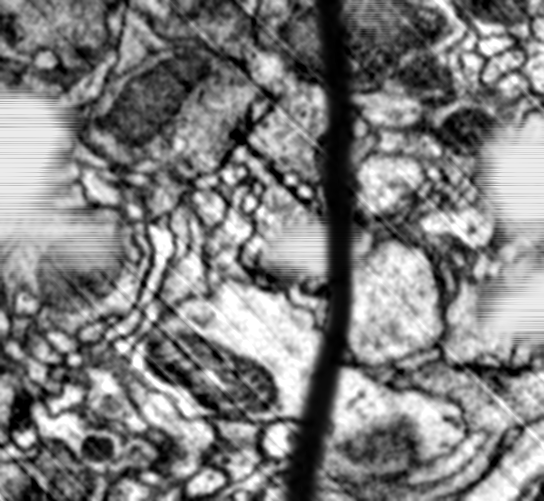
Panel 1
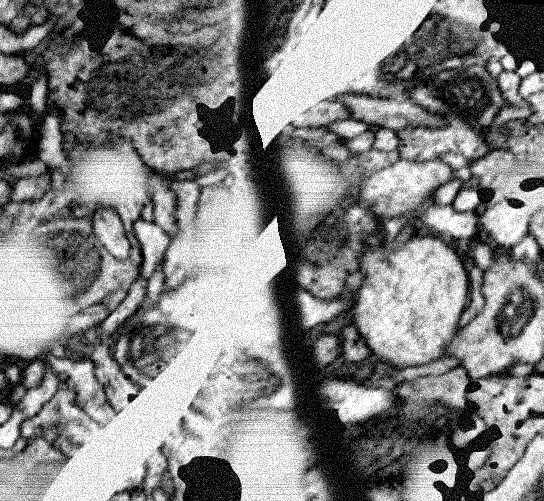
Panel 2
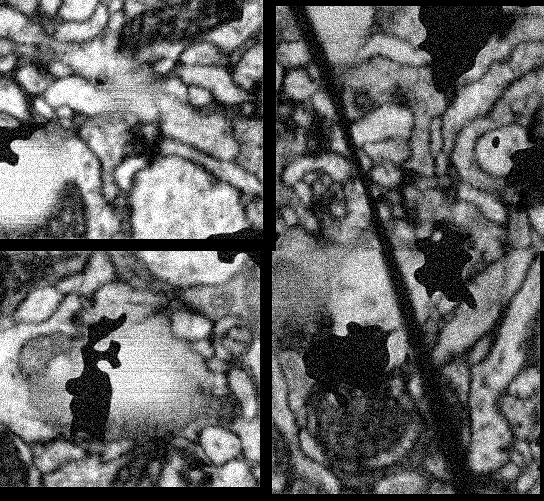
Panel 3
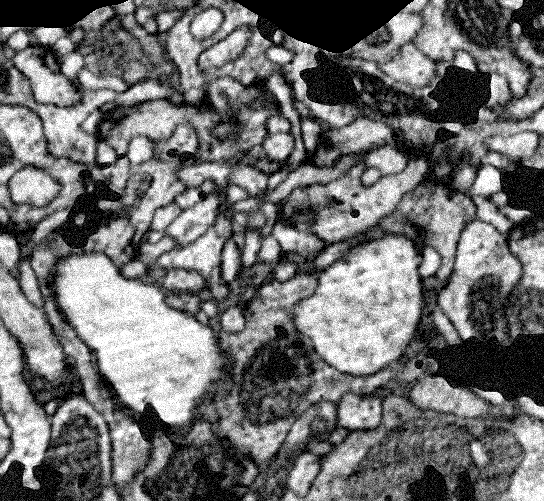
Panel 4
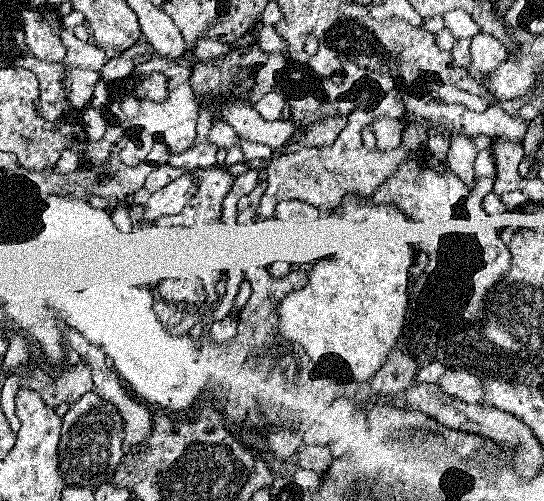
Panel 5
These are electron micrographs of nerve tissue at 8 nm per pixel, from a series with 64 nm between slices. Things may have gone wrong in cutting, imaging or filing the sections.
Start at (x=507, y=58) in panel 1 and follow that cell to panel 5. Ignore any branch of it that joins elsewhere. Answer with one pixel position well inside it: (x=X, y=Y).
(x=487, y=53)

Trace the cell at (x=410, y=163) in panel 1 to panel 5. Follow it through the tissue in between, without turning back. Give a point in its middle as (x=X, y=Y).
(x=322, y=177)

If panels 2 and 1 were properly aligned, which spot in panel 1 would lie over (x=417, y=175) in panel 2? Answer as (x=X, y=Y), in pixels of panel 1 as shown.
(x=386, y=169)

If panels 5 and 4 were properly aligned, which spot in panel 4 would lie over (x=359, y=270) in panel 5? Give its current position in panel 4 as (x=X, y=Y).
(x=364, y=271)

